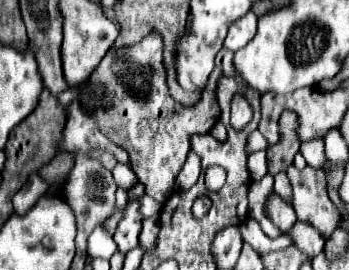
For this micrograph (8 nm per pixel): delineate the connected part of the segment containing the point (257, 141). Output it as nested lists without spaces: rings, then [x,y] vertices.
[[[255,130],[255,132],[247,138],[247,150],[249,150],[249,152],[255,152],[255,150],[263,150],[263,148],[267,148],[267,140]]]

